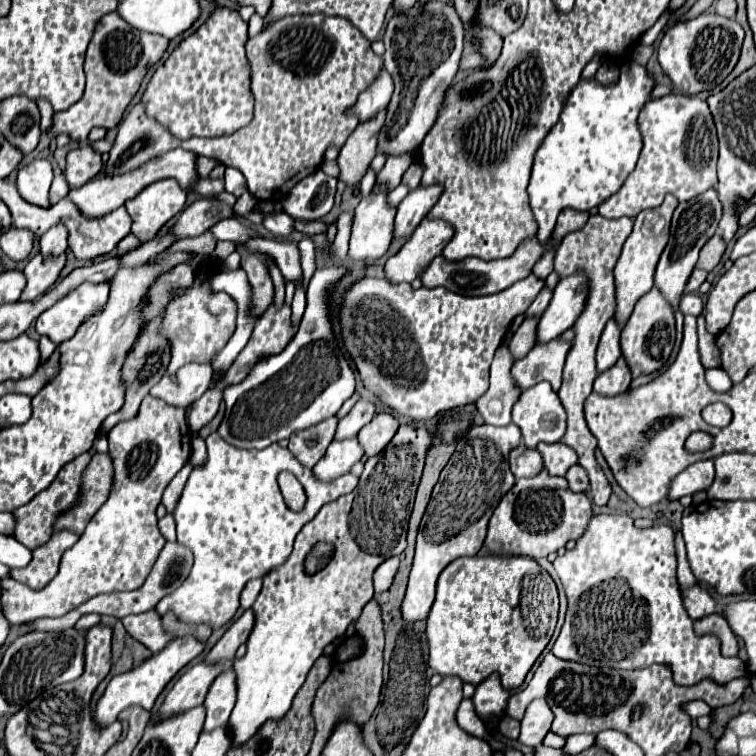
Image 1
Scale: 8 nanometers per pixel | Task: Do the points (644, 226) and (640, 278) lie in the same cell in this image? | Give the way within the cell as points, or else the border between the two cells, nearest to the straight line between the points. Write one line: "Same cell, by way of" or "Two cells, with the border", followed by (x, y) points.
Same cell, by way of (647, 257)

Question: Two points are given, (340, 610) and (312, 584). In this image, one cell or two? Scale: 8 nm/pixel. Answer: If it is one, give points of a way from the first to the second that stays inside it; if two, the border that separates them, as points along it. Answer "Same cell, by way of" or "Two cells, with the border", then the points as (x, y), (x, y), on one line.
Same cell, by way of (328, 595)

